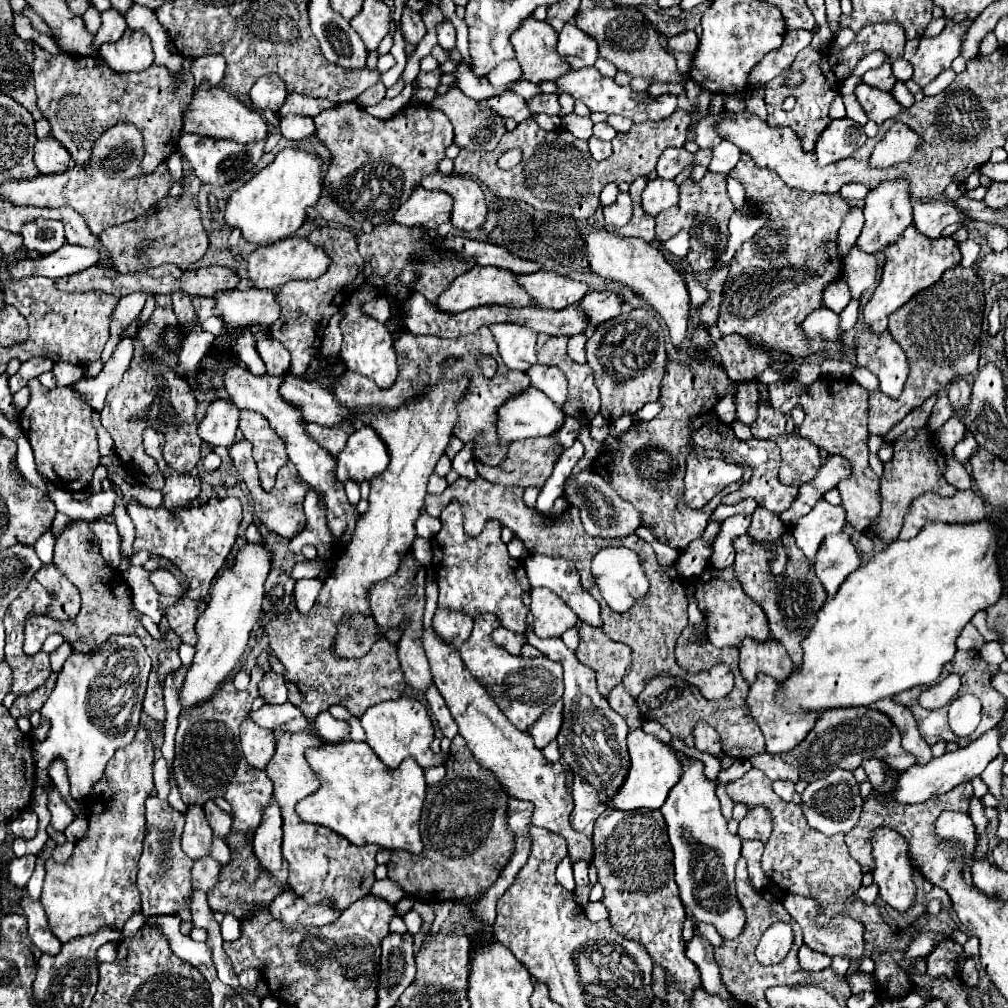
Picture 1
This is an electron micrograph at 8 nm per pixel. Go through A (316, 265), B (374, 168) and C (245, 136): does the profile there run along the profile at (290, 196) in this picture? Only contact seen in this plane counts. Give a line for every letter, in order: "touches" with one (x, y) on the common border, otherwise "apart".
A: touches (274, 243)
B: touches (321, 181)
C: apart

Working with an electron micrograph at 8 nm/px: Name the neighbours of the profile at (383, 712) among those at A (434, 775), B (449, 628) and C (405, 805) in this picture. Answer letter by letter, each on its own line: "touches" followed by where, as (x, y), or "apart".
A: touches (433, 766)
B: apart
C: touches (389, 766)

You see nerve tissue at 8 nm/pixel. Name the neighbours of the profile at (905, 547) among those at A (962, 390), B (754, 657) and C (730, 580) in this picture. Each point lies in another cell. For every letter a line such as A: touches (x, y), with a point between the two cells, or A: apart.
A: apart
B: touches (788, 675)
C: apart

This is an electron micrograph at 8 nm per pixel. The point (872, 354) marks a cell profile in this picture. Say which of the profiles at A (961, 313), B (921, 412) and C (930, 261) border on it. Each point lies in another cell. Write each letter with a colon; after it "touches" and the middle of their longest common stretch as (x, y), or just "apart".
A: touches (908, 366)
B: apart
C: touches (874, 332)

